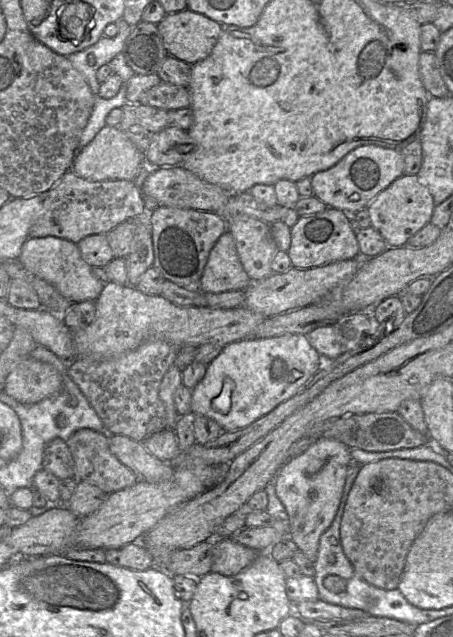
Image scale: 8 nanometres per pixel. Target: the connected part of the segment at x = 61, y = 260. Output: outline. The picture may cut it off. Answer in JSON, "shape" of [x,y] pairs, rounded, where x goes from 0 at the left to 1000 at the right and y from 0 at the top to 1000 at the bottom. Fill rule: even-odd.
{"shape":[[[115,370],[62,374],[38,408],[62,425],[115,446],[137,465],[157,474],[210,473],[230,451],[230,444],[205,430],[203,418],[183,408],[170,383],[148,375]]]}

